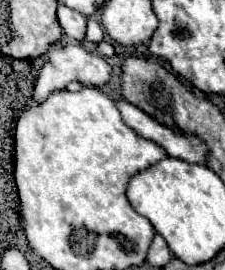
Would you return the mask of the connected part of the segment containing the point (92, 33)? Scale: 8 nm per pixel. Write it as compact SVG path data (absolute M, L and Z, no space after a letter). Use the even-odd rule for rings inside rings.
M89 19L87 21L87 35L85 35L85 39L91 41L91 43L103 41L103 29L101 29L99 21L95 21L95 19Z

